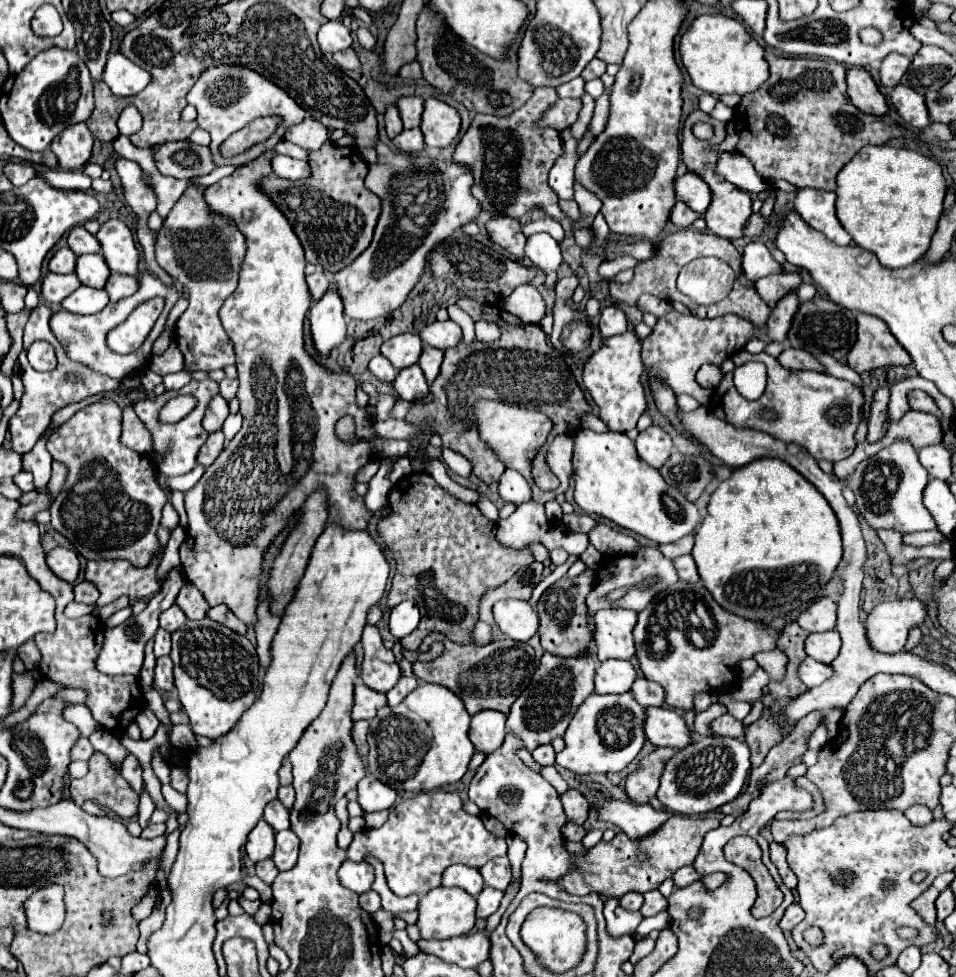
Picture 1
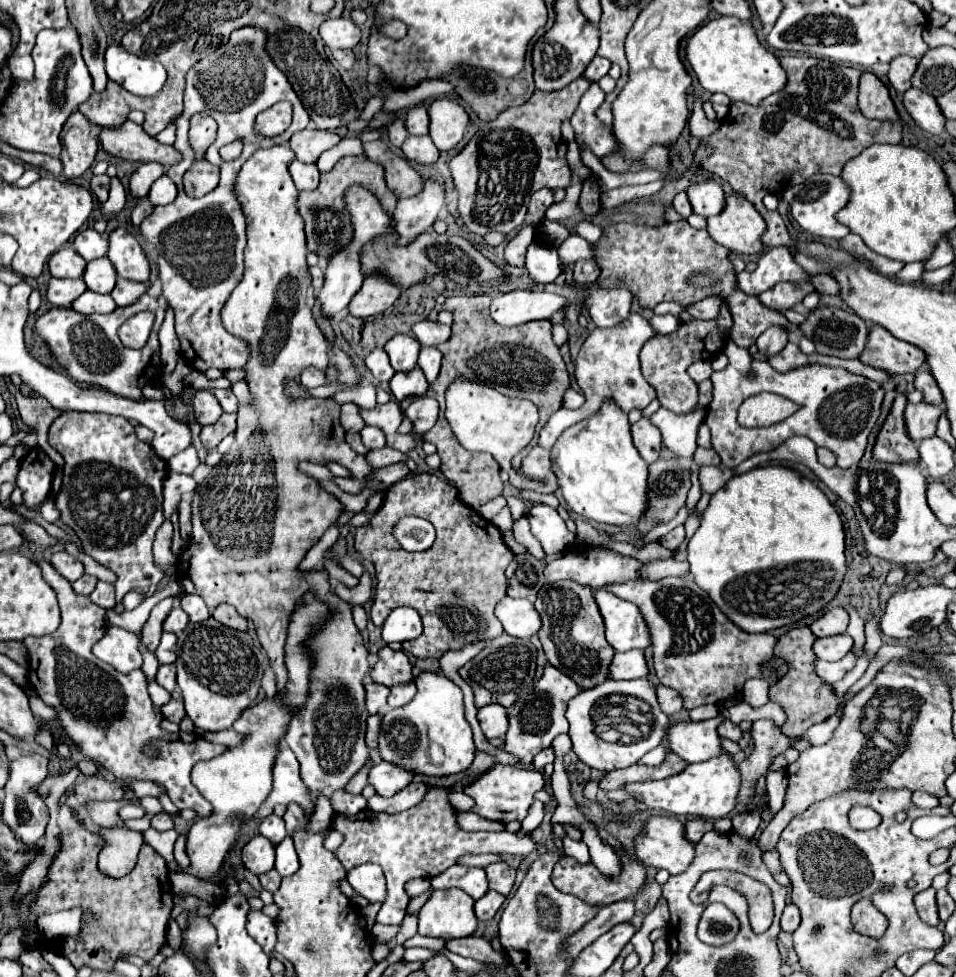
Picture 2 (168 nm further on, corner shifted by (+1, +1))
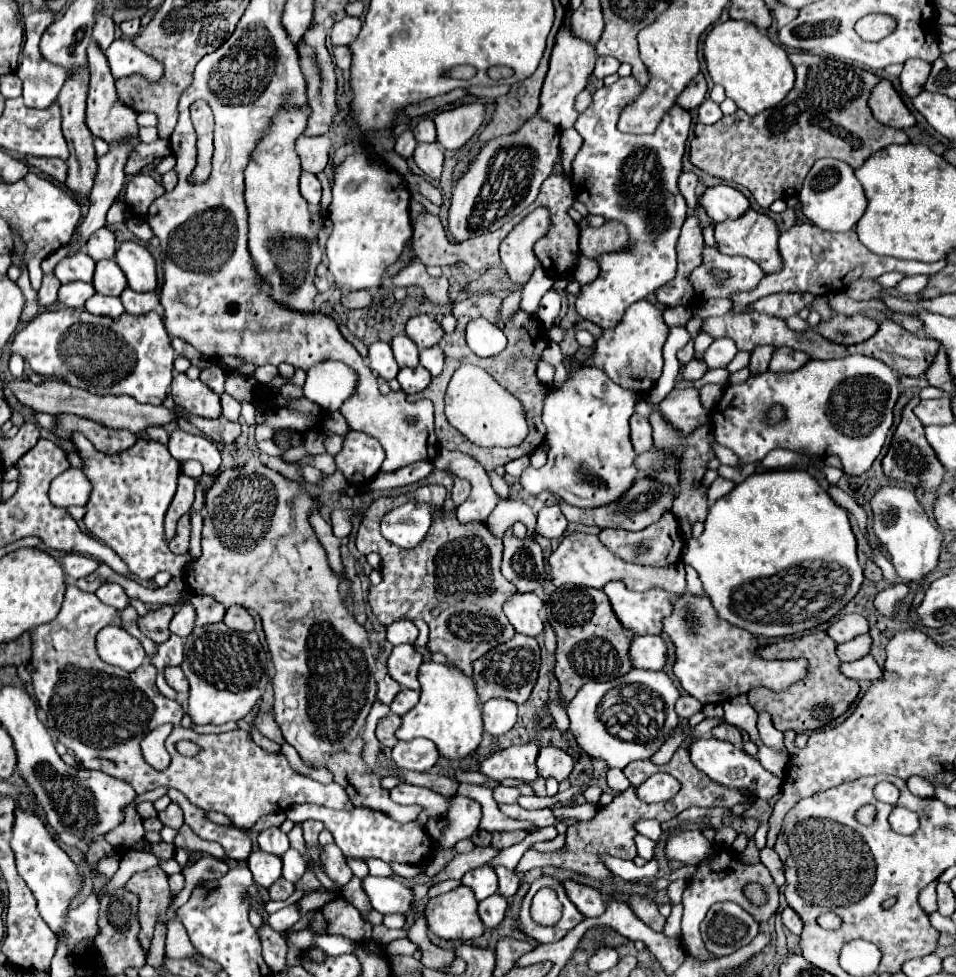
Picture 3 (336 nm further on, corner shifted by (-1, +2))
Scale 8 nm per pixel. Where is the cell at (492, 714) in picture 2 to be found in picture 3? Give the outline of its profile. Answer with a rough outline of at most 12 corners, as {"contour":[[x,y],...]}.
{"contour":[[495,698],[483,704],[483,724],[493,736],[513,728],[517,704]]}

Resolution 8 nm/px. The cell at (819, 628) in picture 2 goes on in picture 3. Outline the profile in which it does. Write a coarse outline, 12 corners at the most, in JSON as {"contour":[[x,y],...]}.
{"contour":[[859,614],[843,616],[827,634],[839,644],[869,632]]}

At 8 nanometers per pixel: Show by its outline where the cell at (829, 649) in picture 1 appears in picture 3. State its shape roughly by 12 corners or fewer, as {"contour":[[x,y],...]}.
{"contour":[[863,634],[837,646],[841,662],[869,654],[871,636]]}

